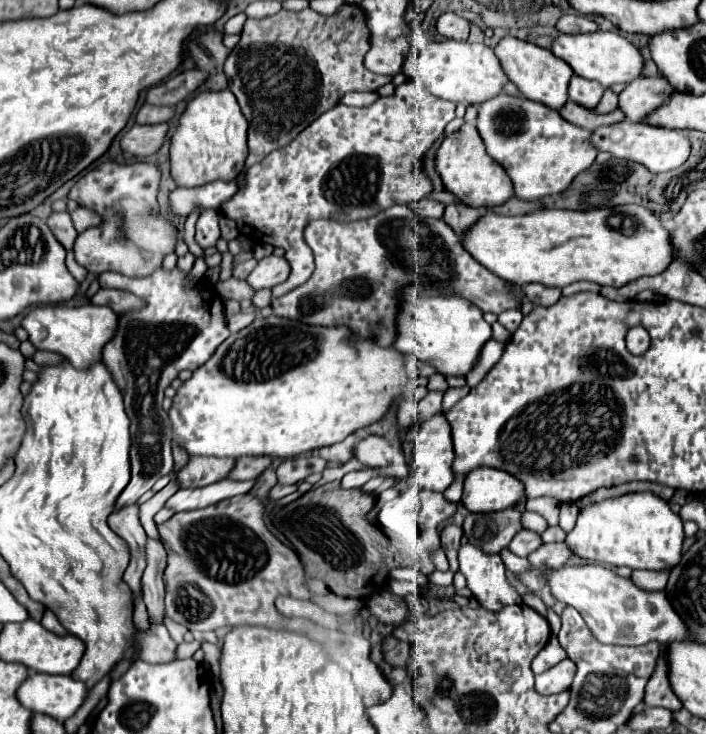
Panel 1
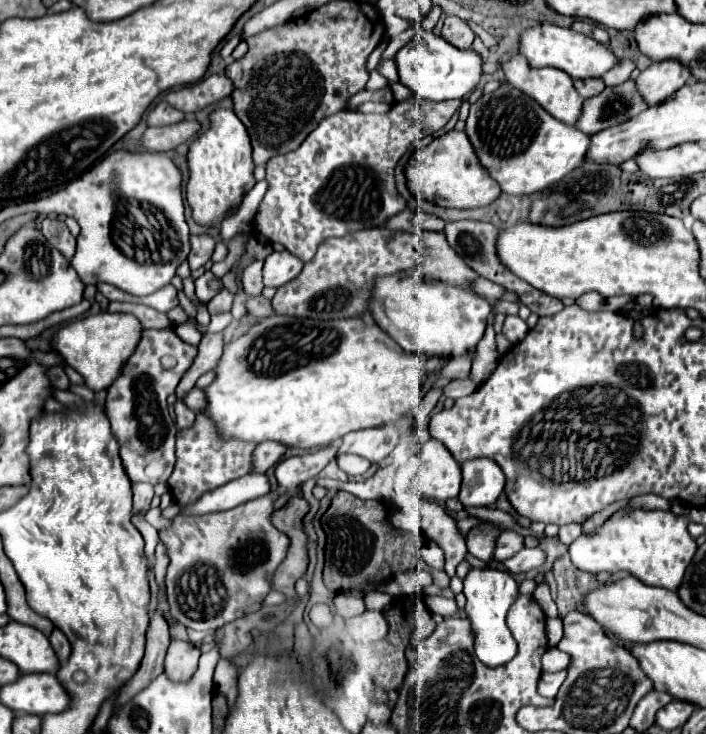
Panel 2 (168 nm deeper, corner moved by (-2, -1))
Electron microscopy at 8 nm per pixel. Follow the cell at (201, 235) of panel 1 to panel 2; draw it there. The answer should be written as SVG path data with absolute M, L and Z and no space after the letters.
M198 234L198 236L190 236L190 242L192 242L192 252L188 256L188 262L190 262L190 270L196 270L196 268L208 264L208 260L214 252L216 240L210 234Z

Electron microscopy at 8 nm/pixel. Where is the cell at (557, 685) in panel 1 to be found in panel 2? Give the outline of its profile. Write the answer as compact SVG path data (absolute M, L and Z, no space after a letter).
M560 670L560 672L552 672L552 674L542 674L540 682L538 682L538 692L544 698L556 698L556 692L560 690L560 686L564 684L564 676L568 672Z

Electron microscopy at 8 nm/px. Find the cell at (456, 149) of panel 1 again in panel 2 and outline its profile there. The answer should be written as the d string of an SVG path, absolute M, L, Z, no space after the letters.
M458 130L446 132L410 158L408 184L420 200L432 200L444 208L480 208L492 204L502 194L496 180L488 176L488 170L480 168L468 134Z

